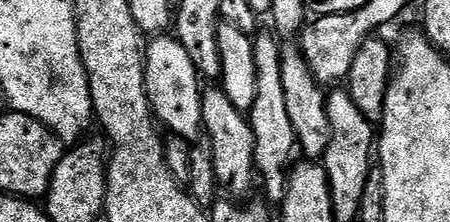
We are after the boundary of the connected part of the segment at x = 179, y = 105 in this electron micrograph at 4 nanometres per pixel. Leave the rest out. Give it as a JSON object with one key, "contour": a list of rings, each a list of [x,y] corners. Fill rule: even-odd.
{"contour":[[[159,34],[146,45],[143,58],[145,74],[145,94],[156,121],[172,136],[179,136],[188,142],[195,142],[204,135],[203,126],[203,90],[199,71],[189,58],[189,50],[181,46],[174,35]]]}

